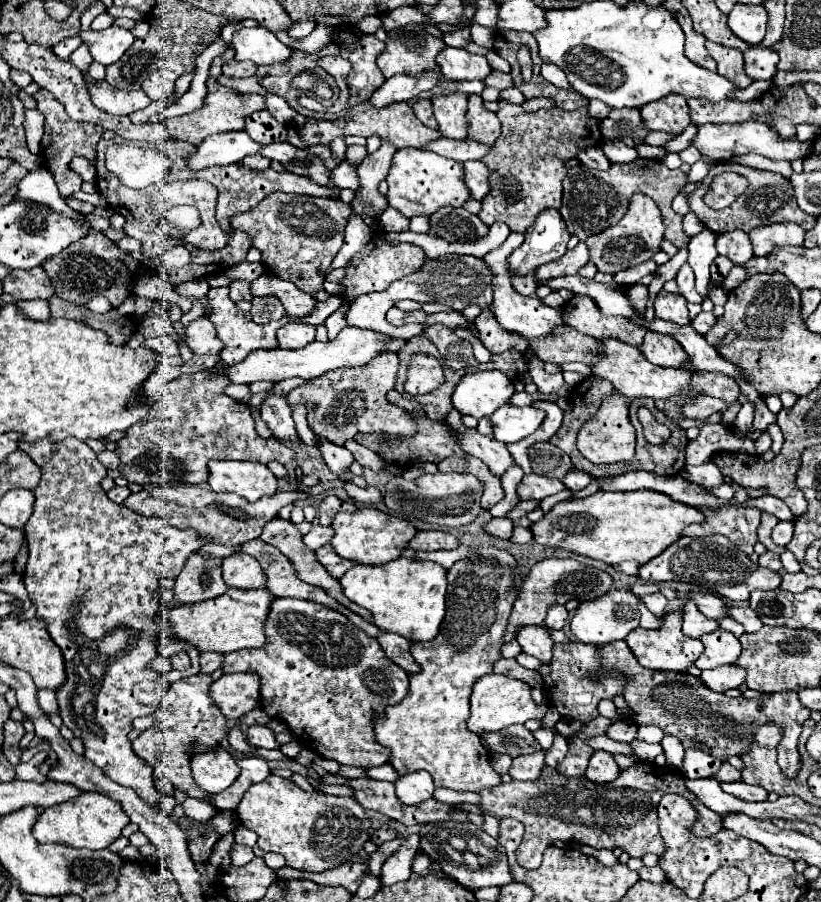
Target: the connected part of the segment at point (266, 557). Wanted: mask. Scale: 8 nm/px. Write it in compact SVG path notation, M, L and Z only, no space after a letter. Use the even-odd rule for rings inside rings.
M251 540L251 542L247 542L245 546L243 546L243 552L247 552L247 554L251 554L255 560L259 560L261 562L261 568L263 568L263 572L265 572L265 576L267 576L267 584L265 584L265 590L267 592L271 592L275 598L301 598L301 600L313 600L313 602L317 602L317 604L323 604L323 606L329 606L329 608L333 608L333 610L337 610L337 612L341 612L341 614L345 614L349 620L353 620L353 624L355 626L359 626L363 632L367 632L367 634L371 634L373 638L381 632L379 628L375 628L375 624L371 624L369 620L365 620L365 618L361 618L359 614L355 614L355 612L351 612L349 608L345 608L345 606L341 606L335 598L331 598L323 588L317 588L317 586L311 586L311 584L305 584L305 582L301 582L299 578L297 578L297 574L295 574L295 570L293 570L293 566L291 566L291 562L275 548L275 546L271 546L271 544L265 544L263 540Z

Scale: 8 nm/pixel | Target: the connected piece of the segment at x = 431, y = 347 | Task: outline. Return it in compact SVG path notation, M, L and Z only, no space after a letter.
M423 334L413 336L411 340L407 340L407 344L399 350L399 358L401 358L403 370L399 370L401 380L397 380L397 384L395 384L395 390L399 390L401 394L403 394L403 384L405 384L405 380L407 380L407 374L409 374L409 362L411 362L411 358L413 358L417 352L425 352L425 354L431 354L431 356L437 360L442 360L437 346L435 346L433 342L429 342L427 338L423 338Z

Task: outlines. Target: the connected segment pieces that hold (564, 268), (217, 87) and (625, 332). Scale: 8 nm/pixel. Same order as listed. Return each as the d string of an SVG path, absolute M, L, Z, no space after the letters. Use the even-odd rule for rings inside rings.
M579 242L575 250L567 250L559 260L539 266L535 270L535 278L537 278L537 282L543 282L543 280L555 278L555 276L577 274L579 268L583 268L587 262L589 262L589 250L587 250L585 242Z
M215 78L207 80L207 98L203 108L179 116L179 118L169 118L165 120L165 128L167 132L177 138L177 140L185 140L193 146L197 146L203 138L211 136L211 134L221 134L221 132L235 132L235 130L243 130L245 128L245 118L247 114L253 114L255 110L265 110L265 98L261 94L239 94L227 88L221 88L221 84L217 84Z
M573 296L565 306L563 306L563 322L581 334L593 336L597 340L607 340L615 338L625 344L641 348L643 336L645 336L645 326L639 326L637 322L627 322L627 318L619 316L605 316L599 314L599 306L591 302L587 296Z

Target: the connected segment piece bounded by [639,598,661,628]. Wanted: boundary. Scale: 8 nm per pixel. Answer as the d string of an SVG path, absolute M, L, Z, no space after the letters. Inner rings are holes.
M639 598L639 610L641 610L641 622L639 622L639 624L641 624L643 628L659 628L659 624L661 624L659 618L647 610L647 606L643 604L641 598Z

